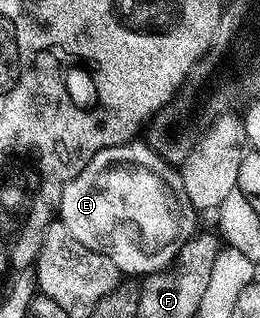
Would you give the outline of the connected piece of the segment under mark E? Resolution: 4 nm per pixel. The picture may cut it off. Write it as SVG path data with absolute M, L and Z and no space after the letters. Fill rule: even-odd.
M135 145L106 148L65 184L58 203L58 221L70 228L70 236L78 244L86 244L94 252L106 256L124 276L147 276L155 270L166 270L178 252L193 237L192 218L185 199L171 198L168 186L148 166L140 166L144 158L136 154Z

